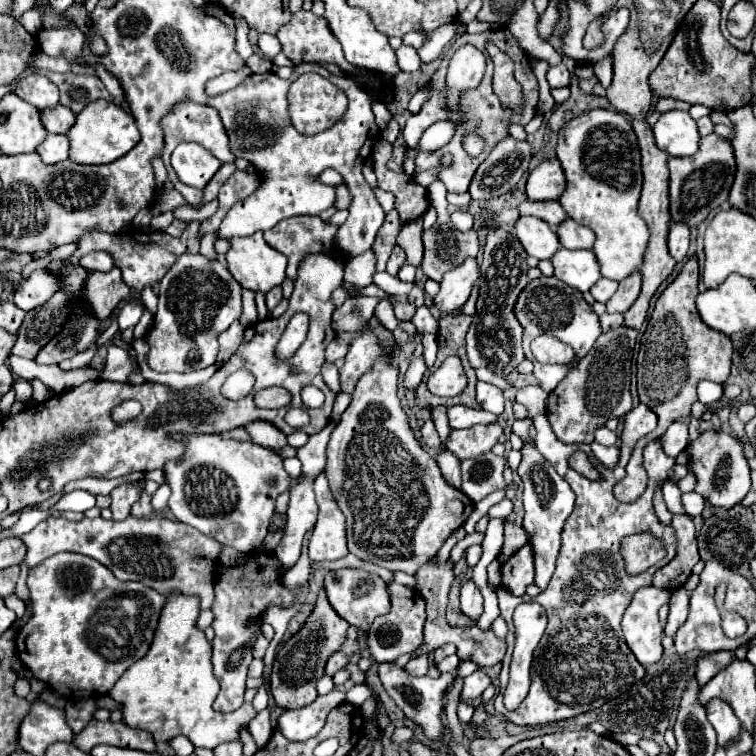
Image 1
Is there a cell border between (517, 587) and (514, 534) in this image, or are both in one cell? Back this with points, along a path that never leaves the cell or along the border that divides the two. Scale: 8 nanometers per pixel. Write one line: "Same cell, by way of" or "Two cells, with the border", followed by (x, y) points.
Two cells, with the border (501, 563), (506, 562), (508, 558), (511, 558), (511, 555), (514, 555), (521, 547), (523, 547), (524, 544), (527, 544), (528, 542)

